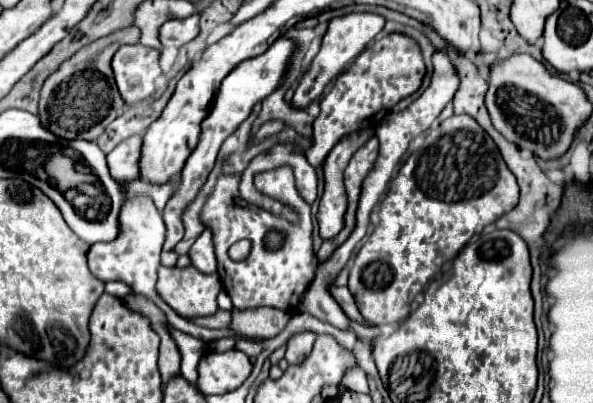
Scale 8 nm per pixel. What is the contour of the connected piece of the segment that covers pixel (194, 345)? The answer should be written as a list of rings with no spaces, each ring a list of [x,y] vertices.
[[[167,325],[167,327],[169,327],[173,341],[177,343],[179,351],[181,351],[181,373],[189,383],[195,383],[197,381],[197,365],[199,365],[201,355],[205,353],[207,345],[189,333],[183,333],[171,325]]]

